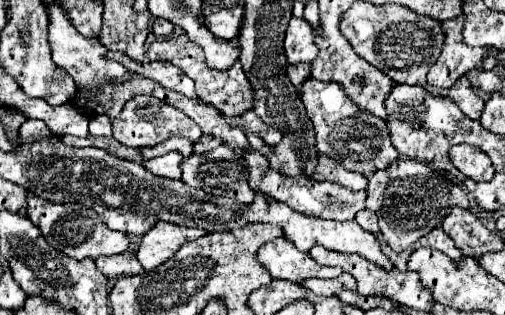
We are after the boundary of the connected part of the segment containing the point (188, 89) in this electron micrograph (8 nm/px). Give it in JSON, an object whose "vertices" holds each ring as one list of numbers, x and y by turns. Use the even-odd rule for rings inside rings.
{"vertices":[[110,51,108,53,110,59,116,59,118,63,122,63,130,73,138,73,138,75,144,75,144,77,150,77,154,81,158,81,160,85,164,85,166,89,170,91,178,91,182,95,188,95,190,99,198,101,198,95,194,91,194,85,192,85,192,79,188,79,178,67,174,67,172,63,166,63,166,61,132,61,128,59,124,53,118,53,118,51]]}

